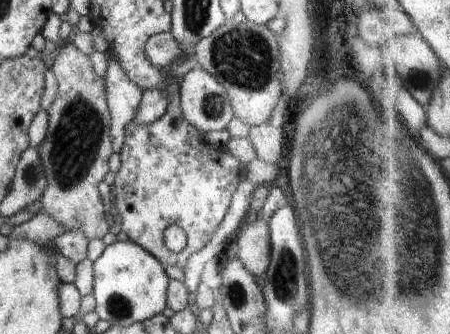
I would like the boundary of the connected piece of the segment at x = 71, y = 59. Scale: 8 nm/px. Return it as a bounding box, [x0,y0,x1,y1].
[38,40,114,241]

